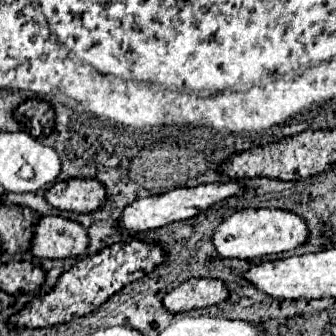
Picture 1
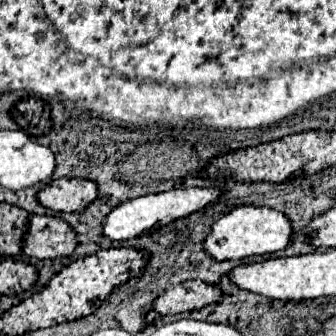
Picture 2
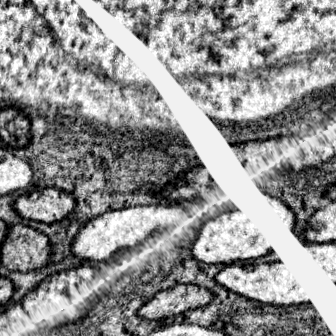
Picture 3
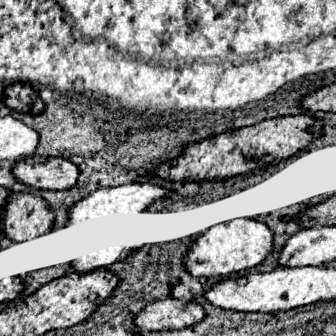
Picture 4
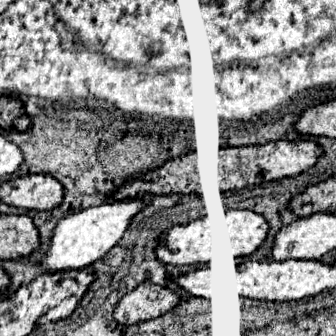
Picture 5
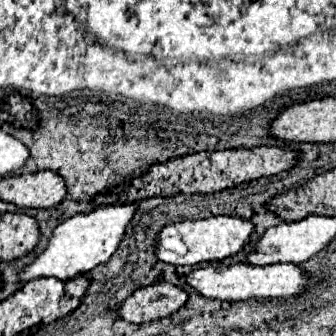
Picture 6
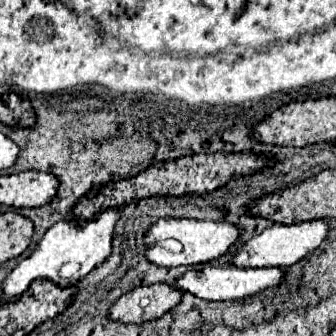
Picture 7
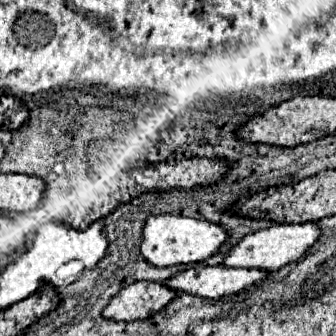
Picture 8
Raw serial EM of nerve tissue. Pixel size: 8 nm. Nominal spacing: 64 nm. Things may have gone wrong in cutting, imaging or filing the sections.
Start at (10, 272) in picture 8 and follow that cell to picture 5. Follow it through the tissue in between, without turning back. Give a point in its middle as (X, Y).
(78, 241)

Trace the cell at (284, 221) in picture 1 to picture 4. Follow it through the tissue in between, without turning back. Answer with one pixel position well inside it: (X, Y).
(235, 245)

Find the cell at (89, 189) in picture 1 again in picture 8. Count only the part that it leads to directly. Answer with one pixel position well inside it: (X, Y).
(0, 192)

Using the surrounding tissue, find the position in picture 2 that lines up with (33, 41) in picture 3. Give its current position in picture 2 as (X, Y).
(40, 36)

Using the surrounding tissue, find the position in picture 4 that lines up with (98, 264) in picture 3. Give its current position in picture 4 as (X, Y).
(115, 262)

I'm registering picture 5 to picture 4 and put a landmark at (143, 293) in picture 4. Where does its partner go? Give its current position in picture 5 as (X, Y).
(128, 284)

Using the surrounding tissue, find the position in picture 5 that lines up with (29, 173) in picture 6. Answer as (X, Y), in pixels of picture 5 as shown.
(17, 174)

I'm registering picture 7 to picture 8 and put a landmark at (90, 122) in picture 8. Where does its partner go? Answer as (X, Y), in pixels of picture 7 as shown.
(94, 119)

